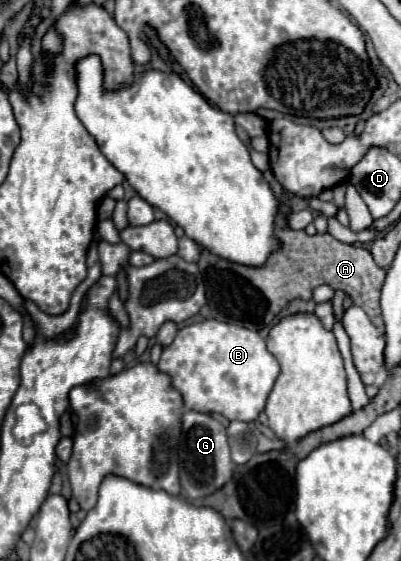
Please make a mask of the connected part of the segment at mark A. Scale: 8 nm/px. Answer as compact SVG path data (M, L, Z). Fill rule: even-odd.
M275 228L273 234L279 240L279 250L271 252L263 266L243 266L203 248L197 264L205 278L211 318L239 324L249 330L261 330L269 326L271 320L291 300L295 298L311 300L313 288L329 284L333 290L347 292L353 304L361 306L371 318L371 322L379 330L383 330L379 296L385 272L375 264L371 252L367 252L361 246L343 244L335 240L331 234L309 236L305 234L305 230L289 230L289 228Z

